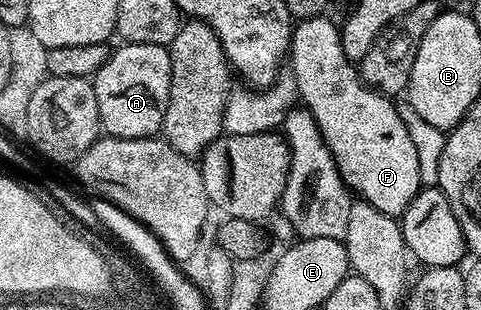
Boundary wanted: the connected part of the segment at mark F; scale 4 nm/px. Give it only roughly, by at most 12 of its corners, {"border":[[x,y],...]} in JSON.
{"border":[[300,19],[287,62],[346,187],[390,216],[422,189],[394,99],[338,23]]}

